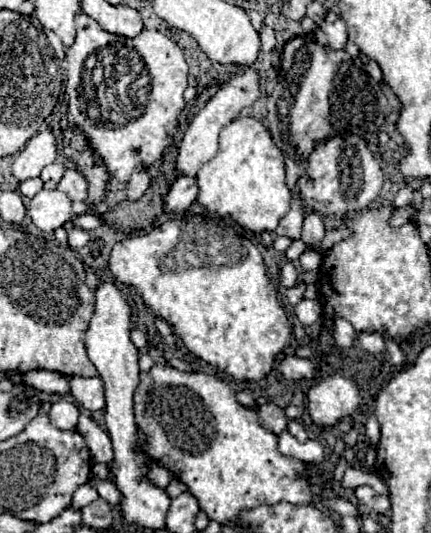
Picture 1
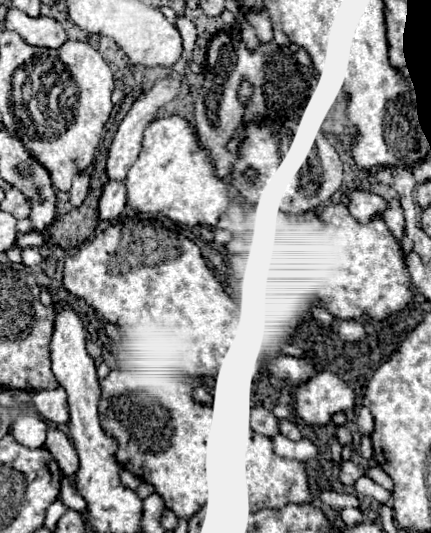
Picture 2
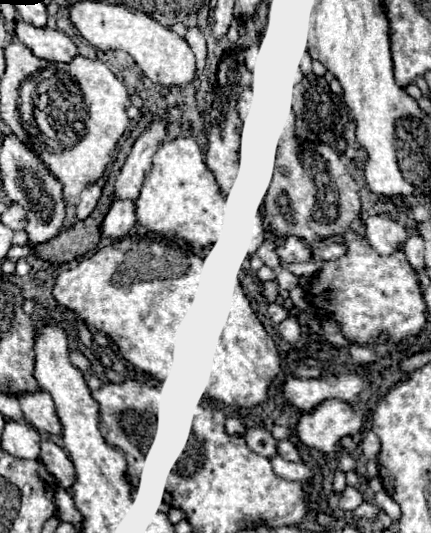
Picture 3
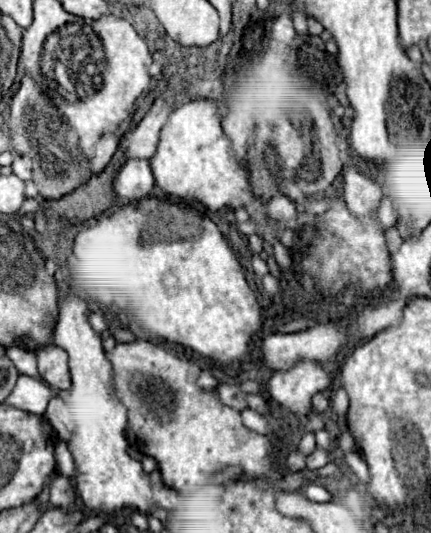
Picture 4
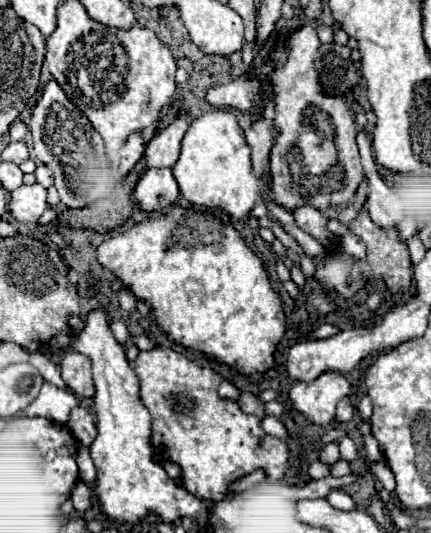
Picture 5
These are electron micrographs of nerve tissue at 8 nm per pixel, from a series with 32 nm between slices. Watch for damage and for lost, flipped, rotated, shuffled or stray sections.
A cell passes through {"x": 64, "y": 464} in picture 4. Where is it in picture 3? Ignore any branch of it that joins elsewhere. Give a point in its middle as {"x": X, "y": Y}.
{"x": 65, "y": 508}

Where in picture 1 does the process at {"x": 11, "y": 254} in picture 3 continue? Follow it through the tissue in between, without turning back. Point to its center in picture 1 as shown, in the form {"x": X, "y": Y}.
{"x": 91, "y": 221}

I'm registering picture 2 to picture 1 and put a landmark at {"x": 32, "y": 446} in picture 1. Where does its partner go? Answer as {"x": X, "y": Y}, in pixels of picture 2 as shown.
{"x": 1, "y": 465}

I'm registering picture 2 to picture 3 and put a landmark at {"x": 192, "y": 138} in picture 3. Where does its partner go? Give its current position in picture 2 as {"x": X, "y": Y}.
{"x": 178, "y": 119}

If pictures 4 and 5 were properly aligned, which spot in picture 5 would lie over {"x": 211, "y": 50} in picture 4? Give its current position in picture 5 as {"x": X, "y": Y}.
{"x": 235, "y": 57}

